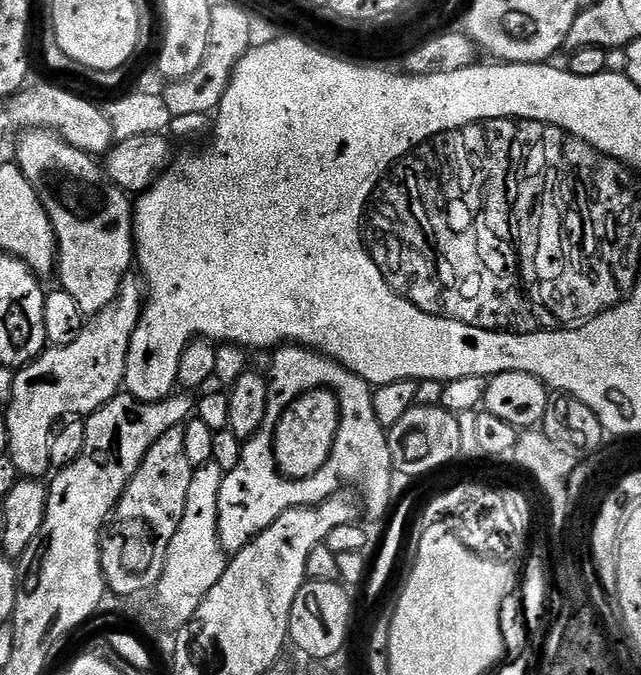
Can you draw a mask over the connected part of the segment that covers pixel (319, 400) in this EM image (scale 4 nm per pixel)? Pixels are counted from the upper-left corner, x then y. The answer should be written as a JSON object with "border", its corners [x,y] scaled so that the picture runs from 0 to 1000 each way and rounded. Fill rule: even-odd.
{"border":[[[498,575],[460,588],[431,627],[431,644],[424,649],[431,687],[438,702],[452,711],[470,711],[502,696],[502,684],[515,676],[529,636],[530,597],[521,582]]]}

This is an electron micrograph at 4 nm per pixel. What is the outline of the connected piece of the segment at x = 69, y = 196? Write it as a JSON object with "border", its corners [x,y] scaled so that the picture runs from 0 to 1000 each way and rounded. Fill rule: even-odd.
{"border":[[[51,190],[30,207],[23,241],[53,276],[84,335],[92,425],[122,447],[133,470],[150,468],[184,441],[190,418],[209,397],[207,298],[162,256],[151,233],[109,216],[95,197]]]}

